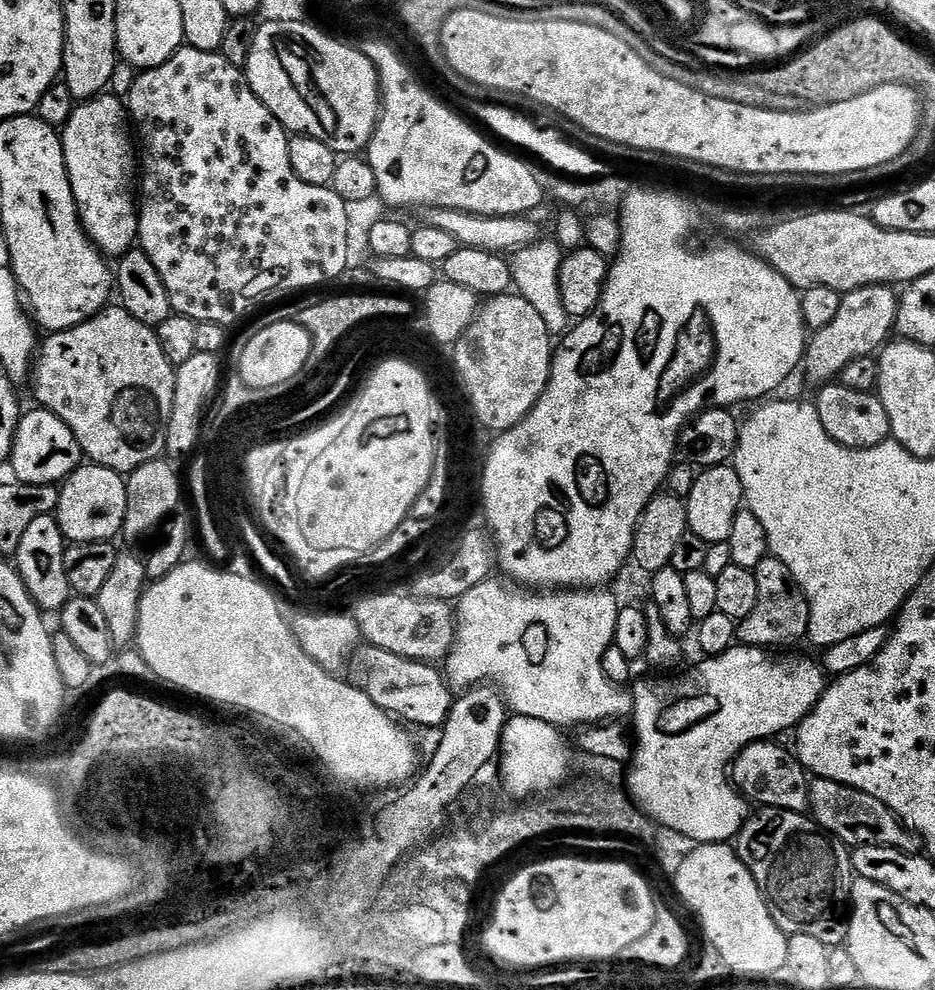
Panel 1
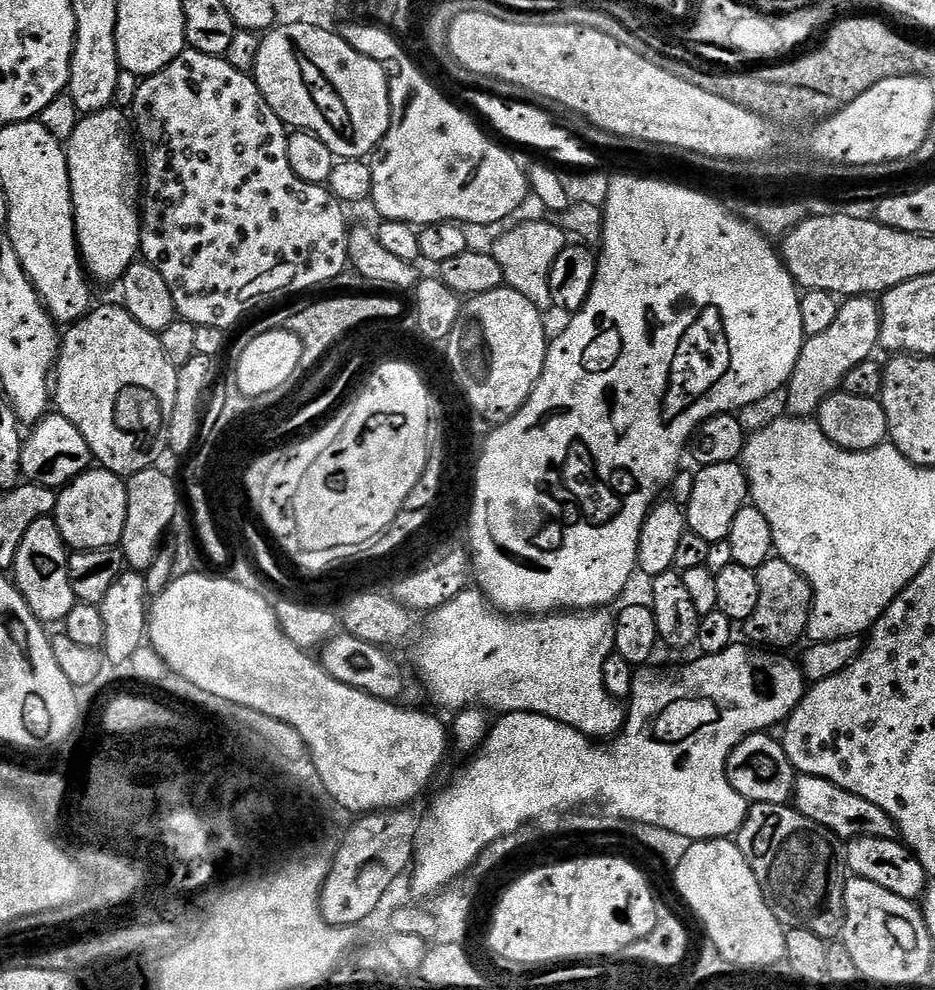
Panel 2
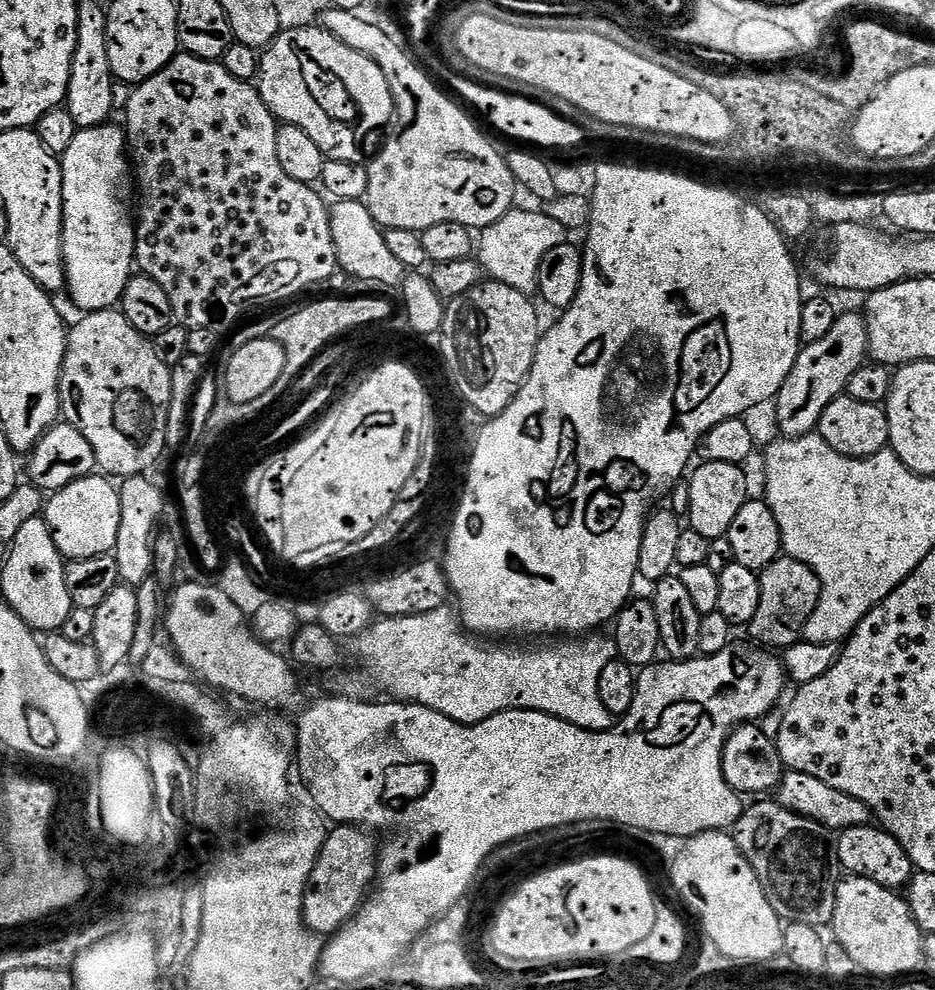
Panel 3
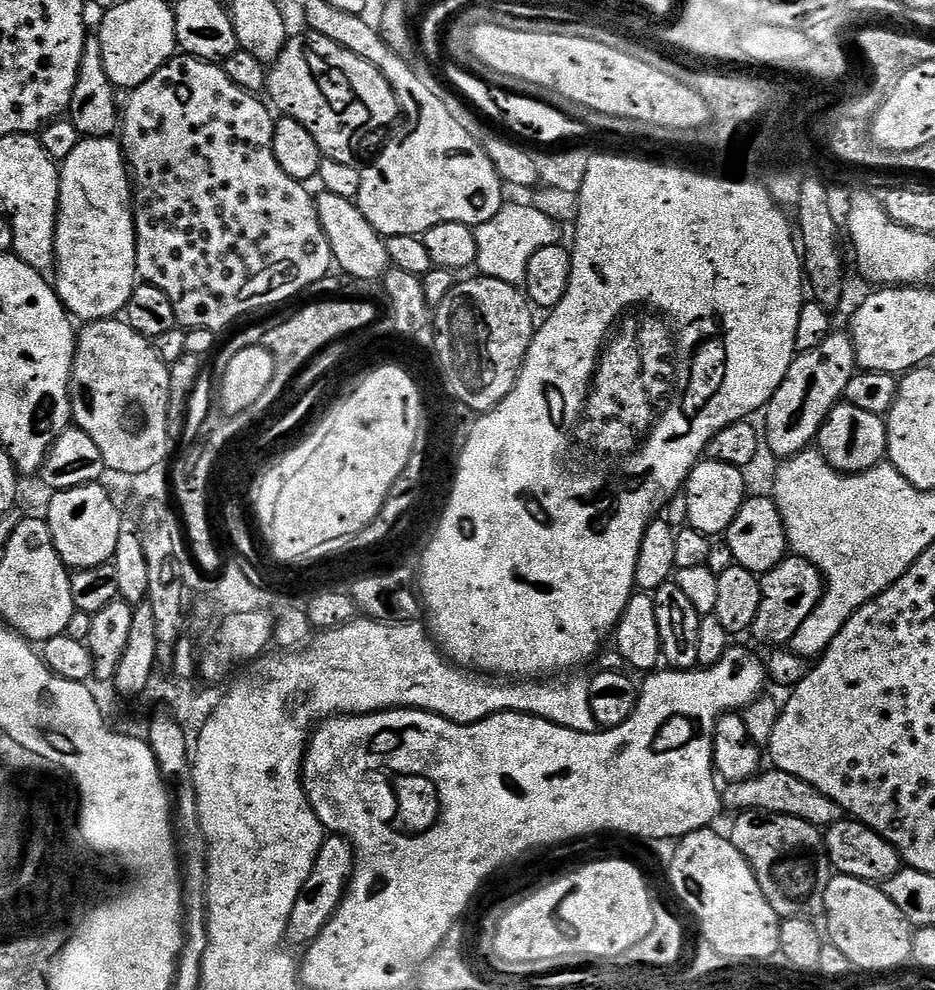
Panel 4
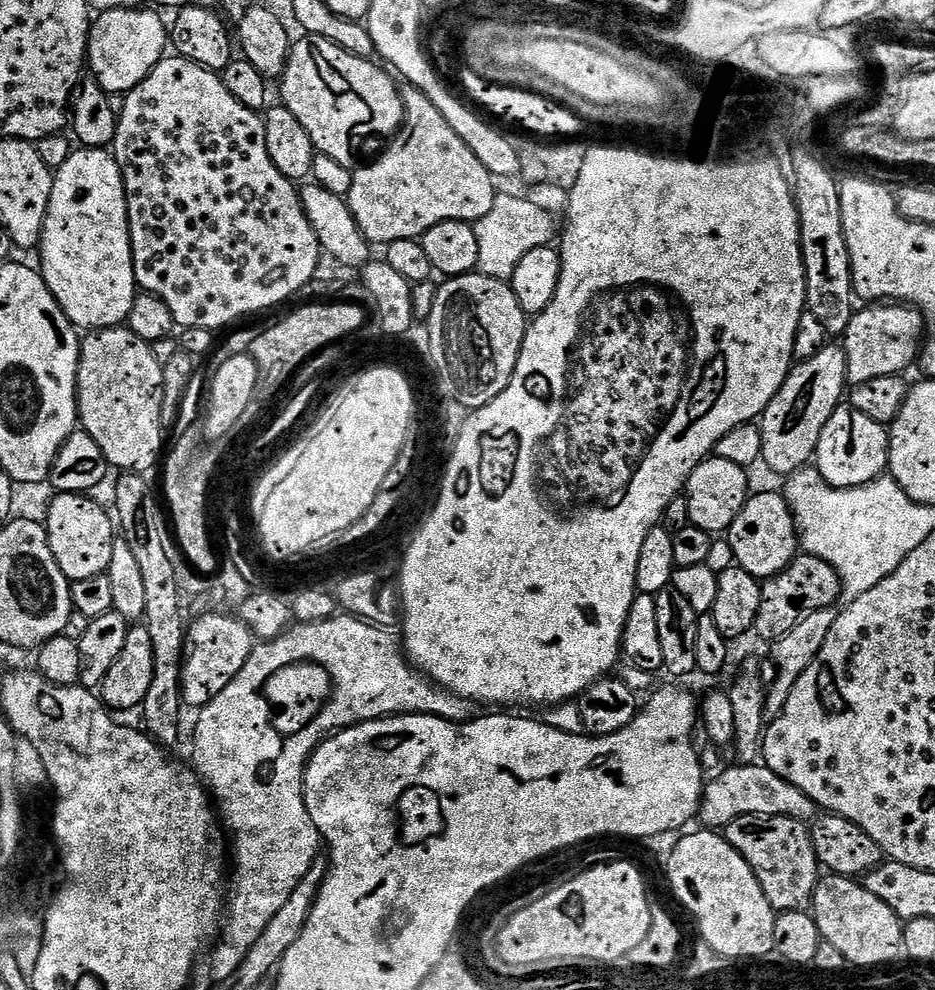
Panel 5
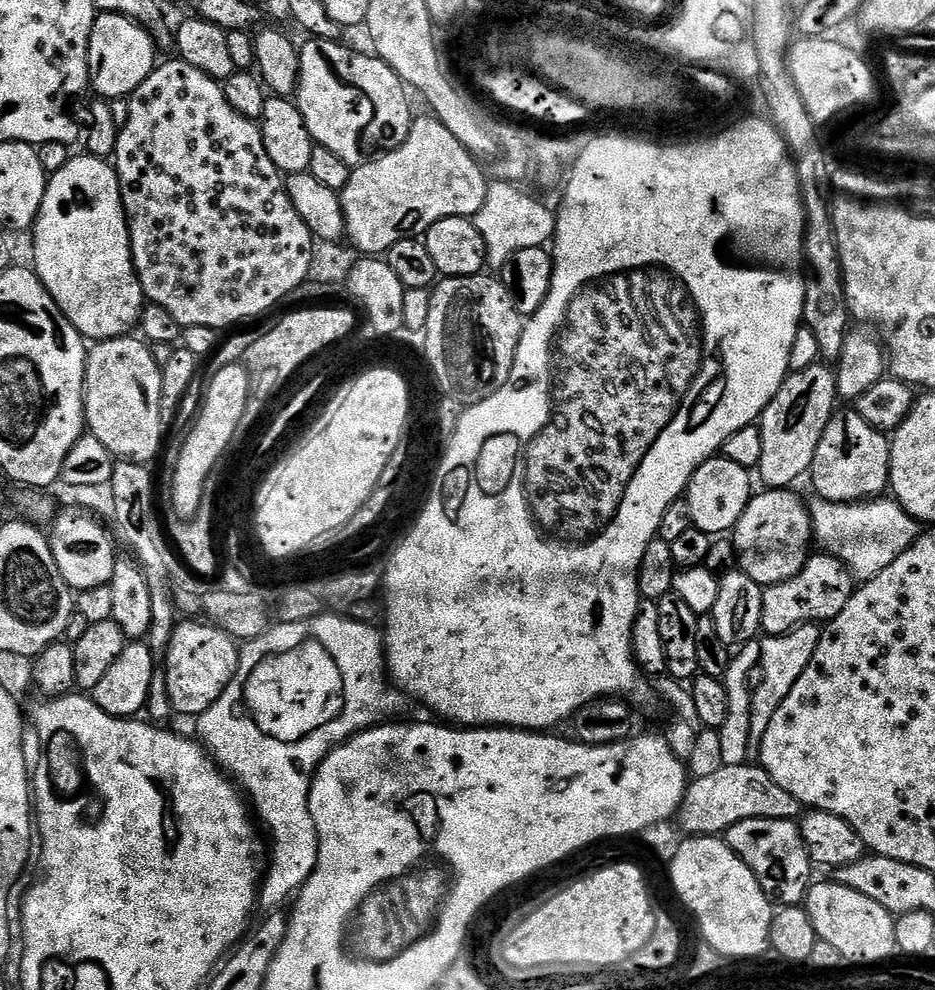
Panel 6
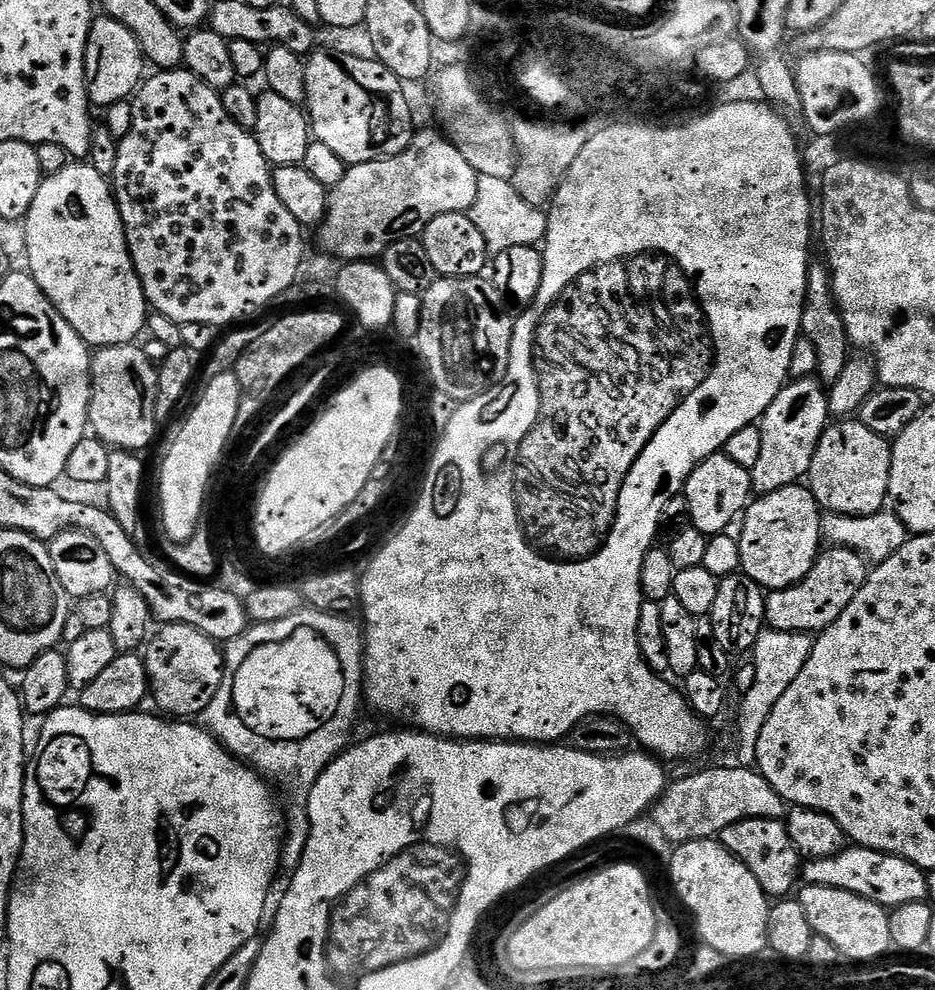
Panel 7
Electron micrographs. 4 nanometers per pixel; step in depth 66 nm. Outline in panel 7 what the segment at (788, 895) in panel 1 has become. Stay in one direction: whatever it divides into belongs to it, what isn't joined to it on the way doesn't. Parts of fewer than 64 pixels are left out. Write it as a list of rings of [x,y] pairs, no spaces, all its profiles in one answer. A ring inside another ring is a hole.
[[[750,818],[734,822],[734,826],[726,826],[726,830],[720,832],[718,839],[727,852],[737,856],[746,870],[758,878],[758,886],[762,886],[765,896],[784,898],[792,887],[797,887],[802,876],[802,857],[794,842],[790,842],[788,826],[783,819]]]

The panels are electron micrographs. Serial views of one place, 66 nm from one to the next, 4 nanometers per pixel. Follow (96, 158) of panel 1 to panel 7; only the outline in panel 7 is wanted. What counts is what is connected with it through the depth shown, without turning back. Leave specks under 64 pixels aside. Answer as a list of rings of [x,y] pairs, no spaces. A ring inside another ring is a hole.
[[[69,162],[65,168],[58,170],[58,174],[44,176],[22,227],[24,248],[28,251],[27,271],[85,344],[99,350],[141,339],[148,323],[150,305],[128,249],[124,223],[109,177],[98,174],[98,170],[94,170],[88,162]]]

